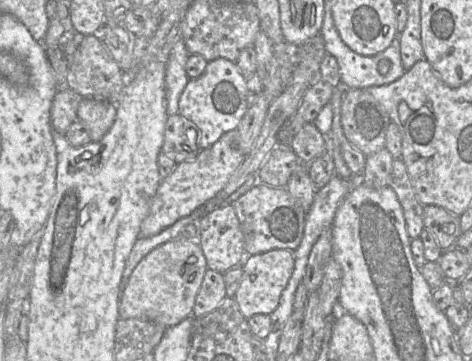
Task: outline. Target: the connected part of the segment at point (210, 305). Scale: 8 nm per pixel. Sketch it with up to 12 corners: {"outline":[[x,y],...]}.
{"outline":[[207,269],[192,315],[203,317],[225,297],[224,275]]}

